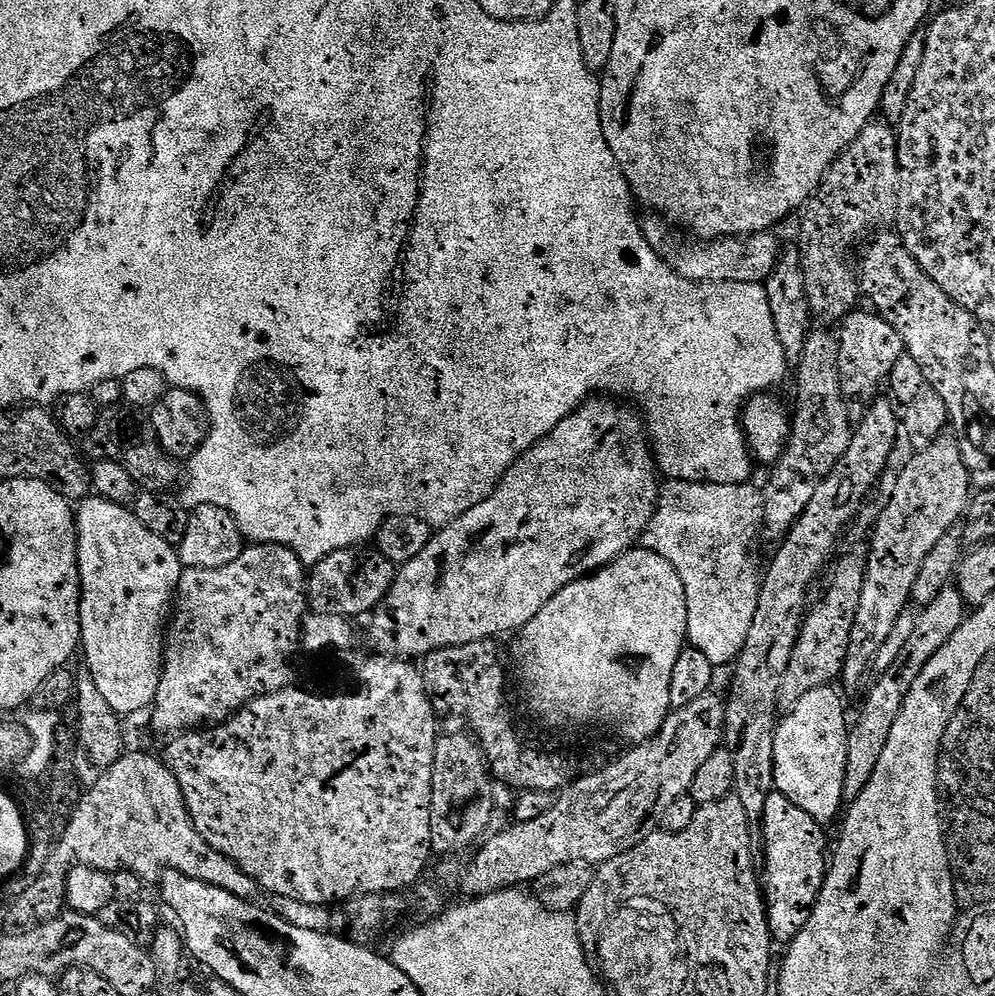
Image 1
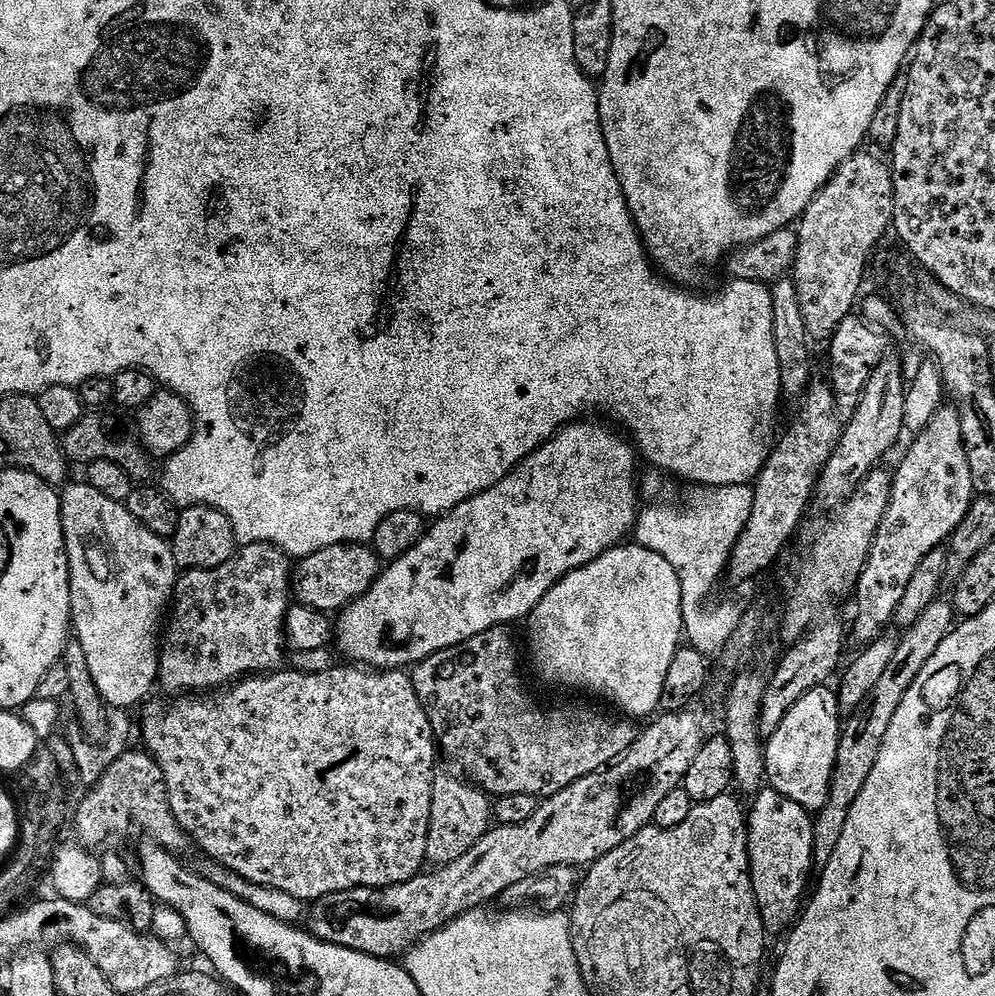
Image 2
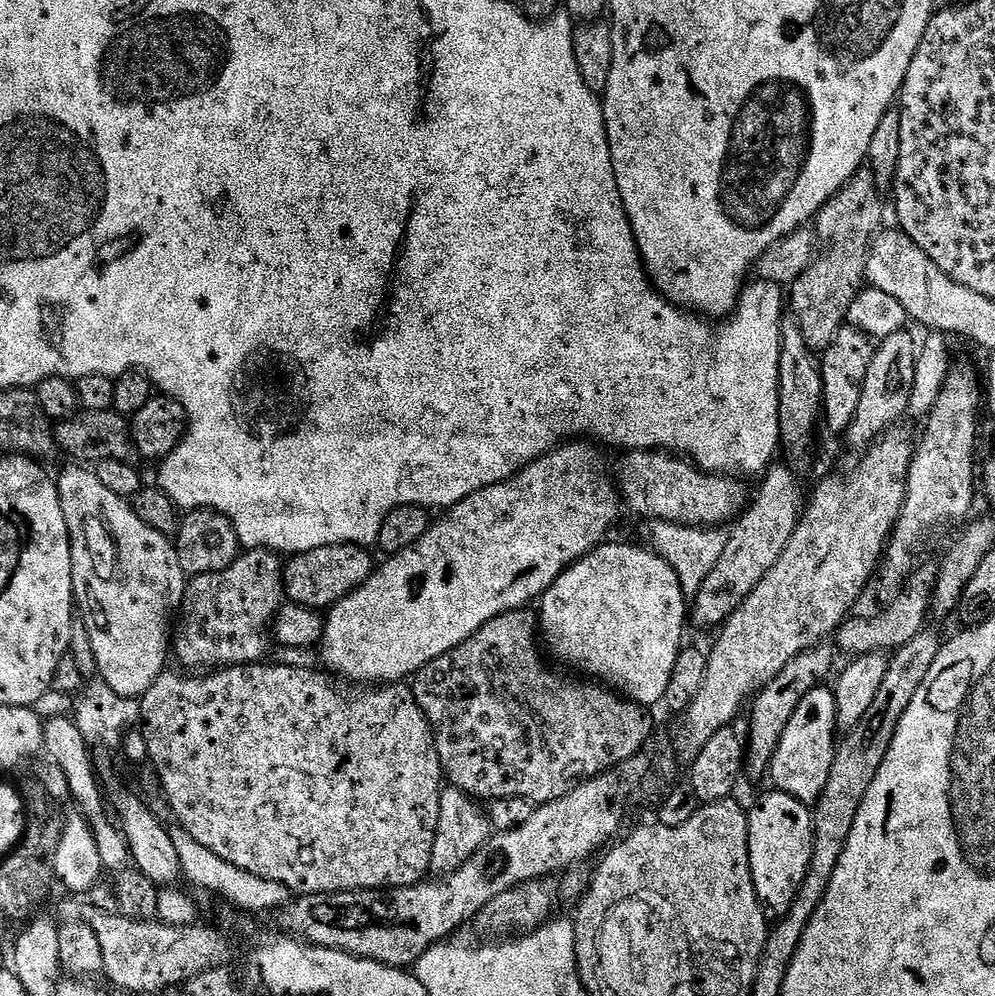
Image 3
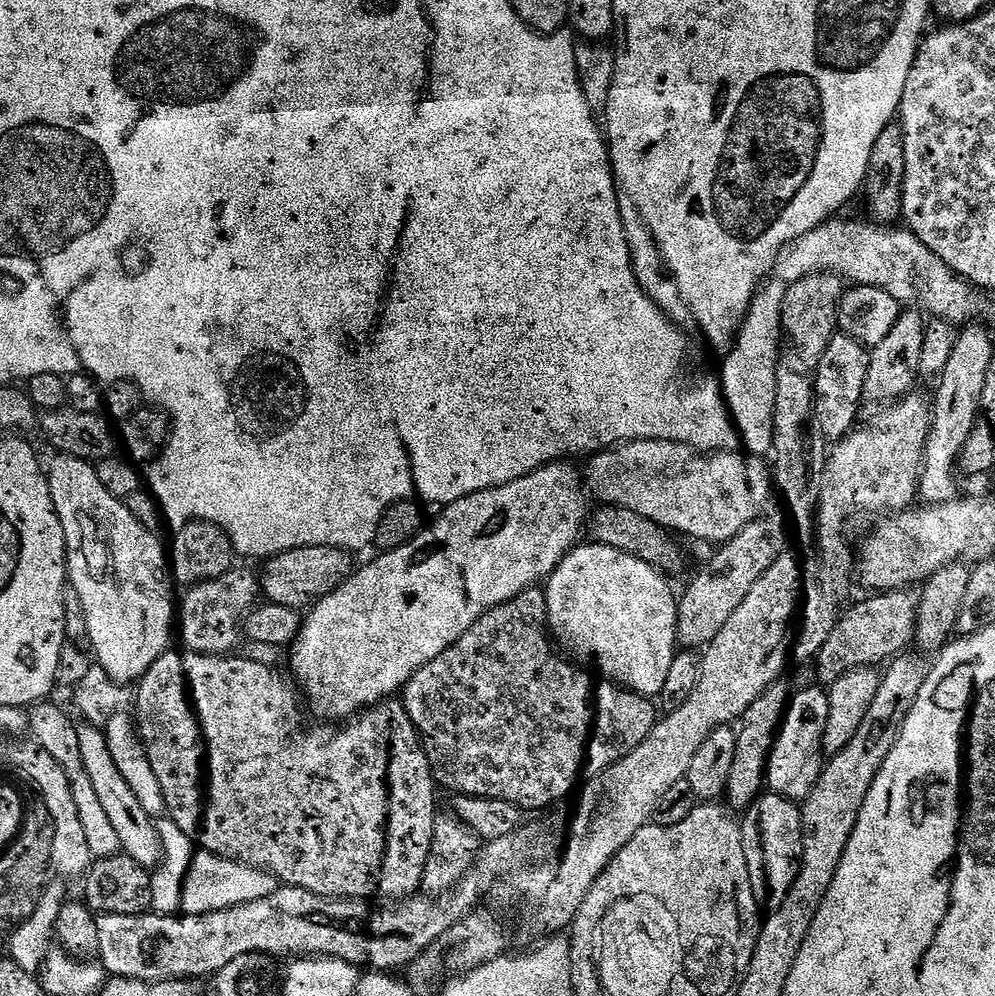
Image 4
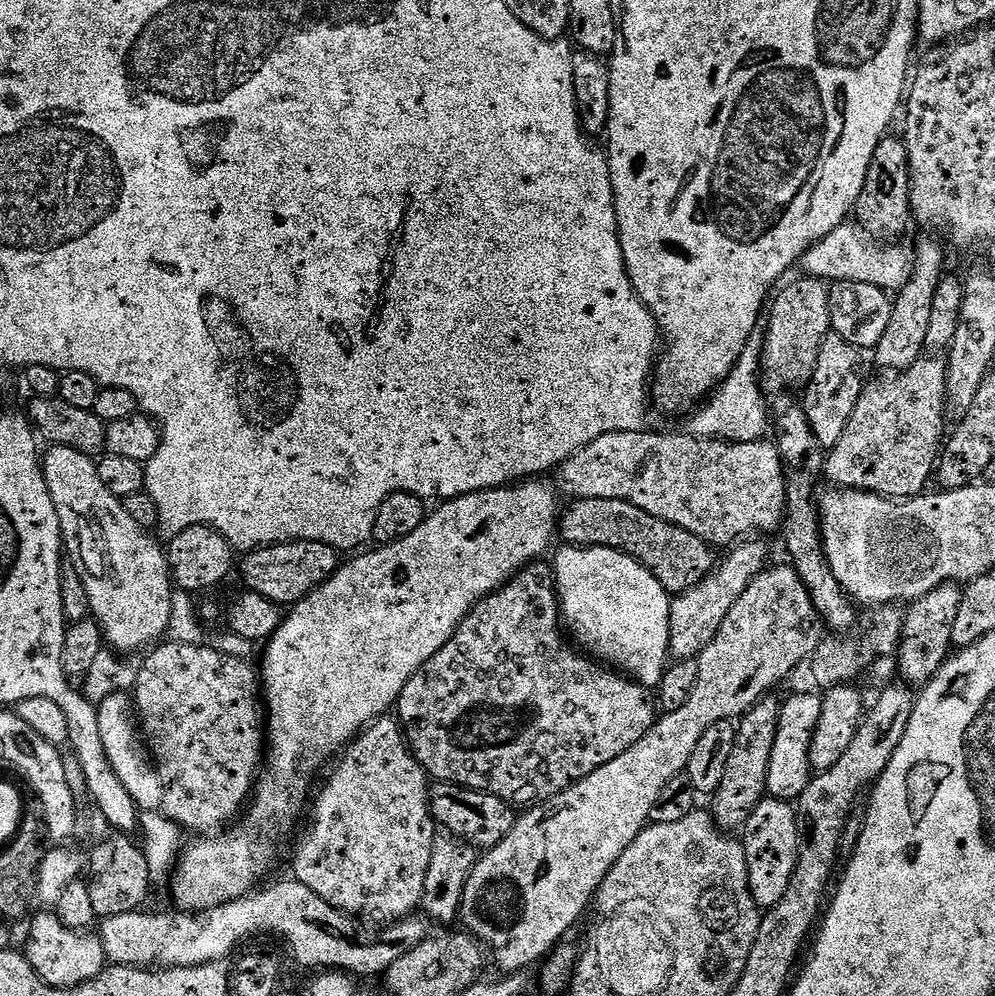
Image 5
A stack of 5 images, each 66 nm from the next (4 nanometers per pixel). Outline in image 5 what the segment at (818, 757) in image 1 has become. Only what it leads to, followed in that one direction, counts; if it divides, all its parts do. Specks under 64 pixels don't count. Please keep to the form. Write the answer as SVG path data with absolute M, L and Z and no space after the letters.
M800 692L787 701L783 701L780 721L774 738L774 750L770 754L770 774L768 775L767 795L774 800L799 801L806 790L808 781L814 775L811 764L811 743L822 716L823 702L819 695L812 692Z

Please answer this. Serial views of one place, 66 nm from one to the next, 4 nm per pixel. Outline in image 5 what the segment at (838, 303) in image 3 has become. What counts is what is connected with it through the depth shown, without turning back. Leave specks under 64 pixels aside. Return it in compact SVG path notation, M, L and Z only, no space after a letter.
M800 278L770 304L768 333L763 333L764 350L760 354L760 383L765 393L780 396L791 388L807 389L818 366L822 342L833 327L829 285L815 278Z

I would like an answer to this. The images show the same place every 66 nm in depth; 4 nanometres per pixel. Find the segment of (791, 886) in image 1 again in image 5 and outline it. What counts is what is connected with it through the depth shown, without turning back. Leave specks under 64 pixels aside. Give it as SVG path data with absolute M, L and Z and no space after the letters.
M761 800L743 826L742 843L754 902L761 910L772 908L782 902L782 894L786 894L798 862L800 822L796 818L795 807L787 800Z

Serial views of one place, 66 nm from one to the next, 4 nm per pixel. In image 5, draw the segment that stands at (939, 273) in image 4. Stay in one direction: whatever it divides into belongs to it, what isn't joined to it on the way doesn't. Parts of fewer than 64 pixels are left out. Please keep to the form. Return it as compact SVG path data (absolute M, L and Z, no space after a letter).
M845 222L830 230L826 238L818 241L804 255L803 275L821 282L849 280L854 283L869 283L870 286L881 288L887 294L895 294L902 286L908 284L914 263L910 252L908 256L906 249L896 247L900 246L881 246L859 231L855 223Z

